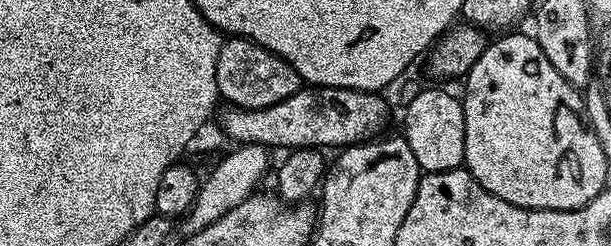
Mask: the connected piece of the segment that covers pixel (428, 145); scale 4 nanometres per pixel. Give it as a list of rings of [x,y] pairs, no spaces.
[[[441,86],[425,88],[413,97],[408,97],[405,108],[405,129],[403,135],[407,146],[411,146],[411,154],[415,154],[415,162],[420,166],[422,173],[442,172],[462,167],[465,162],[465,106],[460,99],[451,97],[444,92]]]

